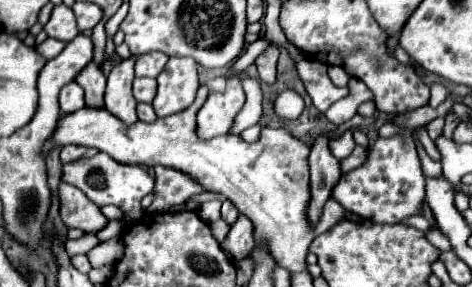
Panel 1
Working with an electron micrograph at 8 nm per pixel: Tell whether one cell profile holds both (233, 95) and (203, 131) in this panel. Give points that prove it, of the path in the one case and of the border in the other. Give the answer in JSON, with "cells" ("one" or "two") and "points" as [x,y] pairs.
{"cells":"one","points":[[214,126]]}

